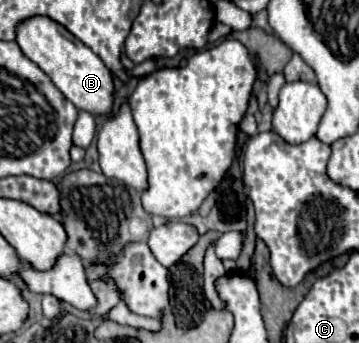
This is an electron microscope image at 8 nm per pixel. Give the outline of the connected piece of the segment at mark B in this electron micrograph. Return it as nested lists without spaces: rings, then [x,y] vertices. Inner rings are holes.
[[[36,17],[28,19],[28,23],[20,23],[16,41],[22,53],[28,59],[32,59],[64,93],[64,97],[70,99],[80,111],[104,117],[112,115],[112,105],[114,105],[112,71],[102,63],[102,59],[92,49],[80,43],[68,29],[60,27],[60,23],[52,23],[52,19]]]

